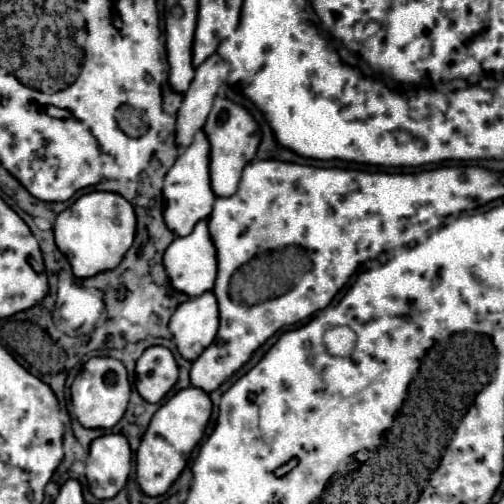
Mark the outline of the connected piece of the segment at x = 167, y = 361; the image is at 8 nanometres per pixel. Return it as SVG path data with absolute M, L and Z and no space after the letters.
M149 347L137 361L137 391L147 403L159 403L177 383L179 369L167 347Z

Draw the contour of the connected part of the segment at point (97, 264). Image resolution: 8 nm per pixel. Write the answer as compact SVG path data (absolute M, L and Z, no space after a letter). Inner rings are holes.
M93 191L81 195L71 207L61 211L55 221L55 243L69 259L73 275L79 279L93 277L103 271L115 269L133 245L135 237L135 211L133 205L117 193Z

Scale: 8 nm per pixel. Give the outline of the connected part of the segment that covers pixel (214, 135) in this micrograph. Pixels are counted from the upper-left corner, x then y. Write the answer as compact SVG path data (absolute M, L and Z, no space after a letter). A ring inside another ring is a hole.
M217 97L211 109L211 115L205 123L205 133L211 143L211 187L217 197L235 195L235 187L239 185L239 175L243 167L255 157L257 147L261 143L261 131L255 117L241 105L229 101L227 97Z

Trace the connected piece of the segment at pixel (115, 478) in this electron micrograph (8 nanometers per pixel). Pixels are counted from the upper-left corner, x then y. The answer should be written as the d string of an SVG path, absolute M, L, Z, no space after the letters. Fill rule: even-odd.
M103 435L91 443L87 457L89 491L97 499L115 497L131 473L131 447L125 435Z

